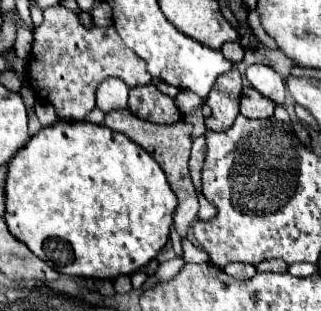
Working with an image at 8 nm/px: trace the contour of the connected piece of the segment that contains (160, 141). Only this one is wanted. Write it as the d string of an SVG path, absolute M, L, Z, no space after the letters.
M111 110L111 112L107 112L103 124L107 128L111 128L111 130L127 134L127 138L131 138L135 144L143 146L159 162L159 166L163 168L163 172L165 172L165 176L167 176L167 180L171 184L171 190L175 192L177 202L179 202L177 208L175 208L175 214L173 214L173 228L177 230L179 236L185 236L189 226L197 220L197 212L199 212L197 192L195 192L191 176L189 176L193 124L189 124L185 120L179 120L179 122L173 122L173 124L163 124L163 126L161 124L151 124L151 122L147 122L143 118L137 118L129 110Z

